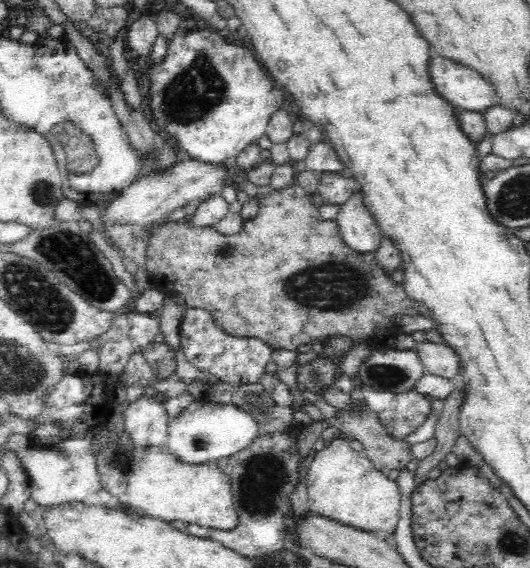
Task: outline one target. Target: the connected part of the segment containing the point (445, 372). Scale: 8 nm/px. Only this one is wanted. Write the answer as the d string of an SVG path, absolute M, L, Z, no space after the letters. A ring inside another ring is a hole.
M424 340L416 342L414 351L422 362L424 373L453 381L457 380L459 363L455 353L446 344Z

